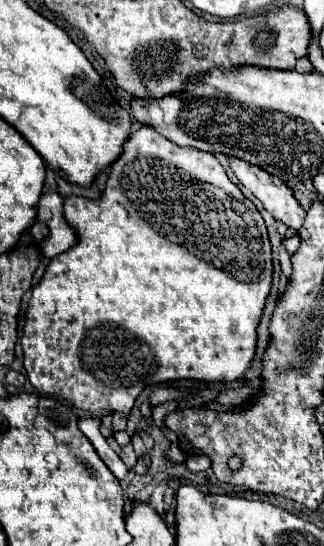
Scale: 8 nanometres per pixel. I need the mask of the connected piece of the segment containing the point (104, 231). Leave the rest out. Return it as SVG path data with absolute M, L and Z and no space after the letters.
M142 125L126 141L124 153L108 171L108 183L102 197L98 201L90 201L84 197L68 197L64 203L64 215L66 221L76 229L80 243L70 251L54 257L42 281L32 289L32 299L26 313L26 325L22 337L24 367L32 387L40 395L60 397L72 403L76 409L88 413L106 409L106 411L120 411L128 417L136 397L148 385L176 381L176 379L230 383L244 377L244 373L250 369L252 359L256 355L256 339L258 339L256 327L260 323L266 297L270 295L270 287L272 287L272 245L260 211L228 179L224 167L218 163L218 159L212 153L178 147L166 137L160 137L160 133L154 127Z

